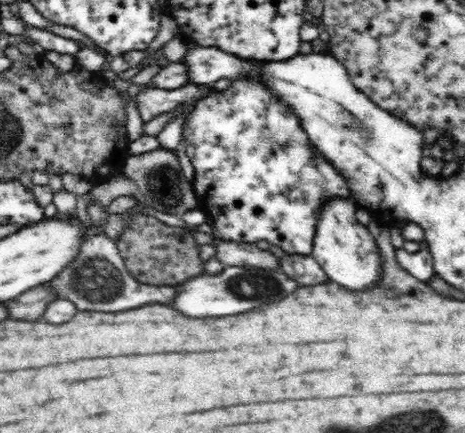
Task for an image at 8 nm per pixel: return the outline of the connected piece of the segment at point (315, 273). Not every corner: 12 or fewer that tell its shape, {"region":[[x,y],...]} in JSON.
{"region":[[286,253],[282,272],[297,284],[325,284],[328,276],[311,254]]}

